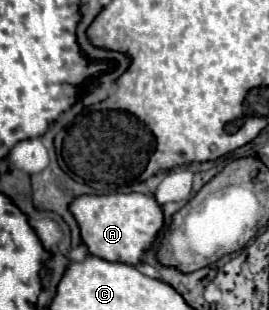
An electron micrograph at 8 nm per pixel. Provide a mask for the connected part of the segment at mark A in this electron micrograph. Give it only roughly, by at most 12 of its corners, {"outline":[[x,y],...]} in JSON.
{"outline":[[149,194],[79,196],[89,252],[139,264],[163,228]]}

